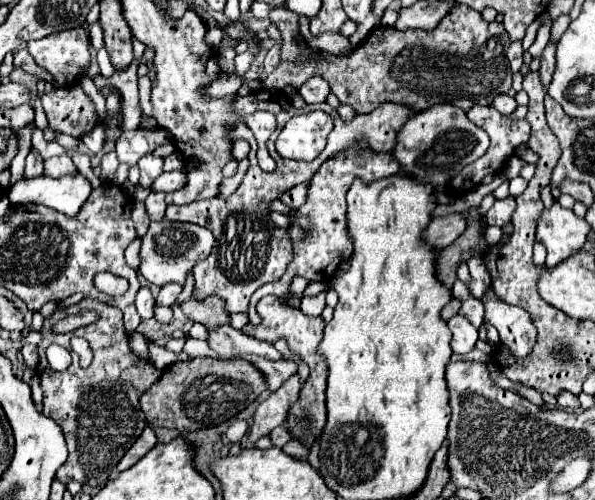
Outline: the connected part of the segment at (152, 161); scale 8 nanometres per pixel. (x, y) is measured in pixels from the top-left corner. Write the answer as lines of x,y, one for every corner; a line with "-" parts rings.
146,155
138,161
138,169
140,169
140,185
150,189
154,179
162,173
162,157

